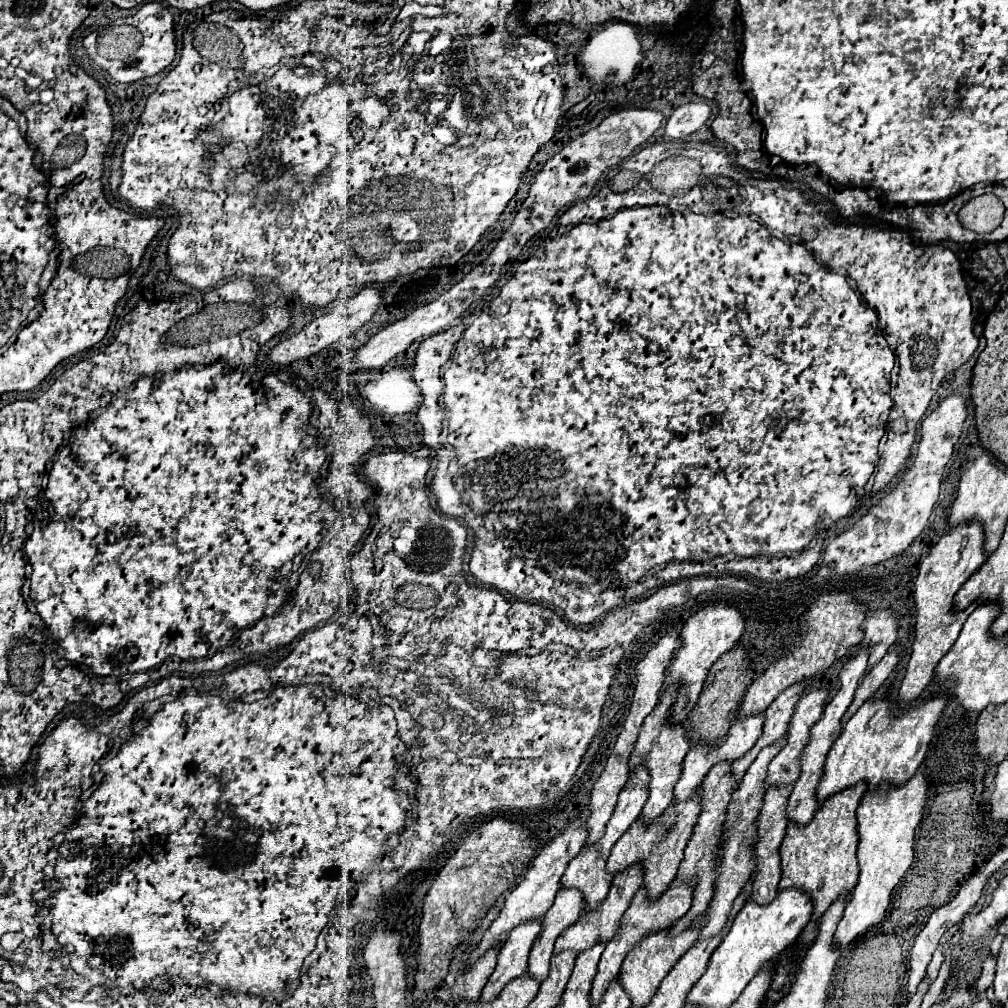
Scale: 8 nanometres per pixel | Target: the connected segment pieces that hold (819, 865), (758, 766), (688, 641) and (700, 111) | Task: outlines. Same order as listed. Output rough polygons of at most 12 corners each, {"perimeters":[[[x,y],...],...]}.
{"perimeters":[[[864,784],[788,824],[784,888],[812,896],[814,920],[858,882],[856,808]],[[760,750],[728,806],[718,880],[700,938],[726,926],[752,874],[752,836],[770,760]],[[734,606],[688,618],[664,688],[680,682],[672,720],[696,706],[712,664],[746,630]],[[690,102],[672,112],[664,136],[684,140],[712,116],[706,102]]]}

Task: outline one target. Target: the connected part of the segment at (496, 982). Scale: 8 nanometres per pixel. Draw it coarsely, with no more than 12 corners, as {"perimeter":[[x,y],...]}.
{"perimeter":[[542,924],[510,932],[480,996],[494,1000],[526,972],[528,954]]}

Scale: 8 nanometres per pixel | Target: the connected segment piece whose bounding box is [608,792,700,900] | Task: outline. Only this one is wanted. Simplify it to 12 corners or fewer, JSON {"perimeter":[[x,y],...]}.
{"perimeter":[[696,792],[656,824],[634,820],[608,872],[642,864],[652,900],[676,878],[700,816]]}

